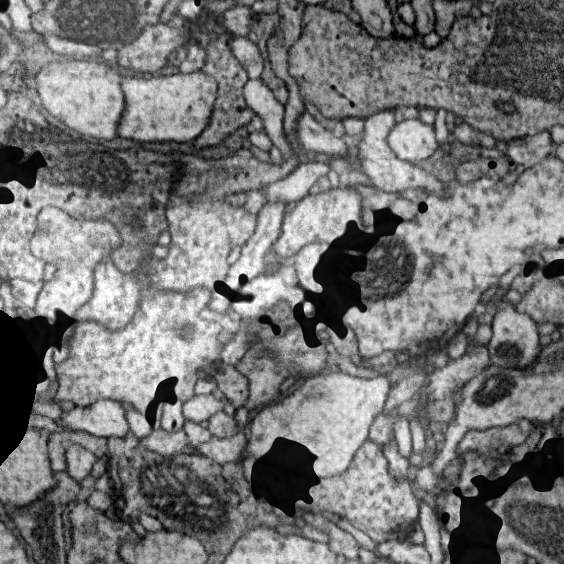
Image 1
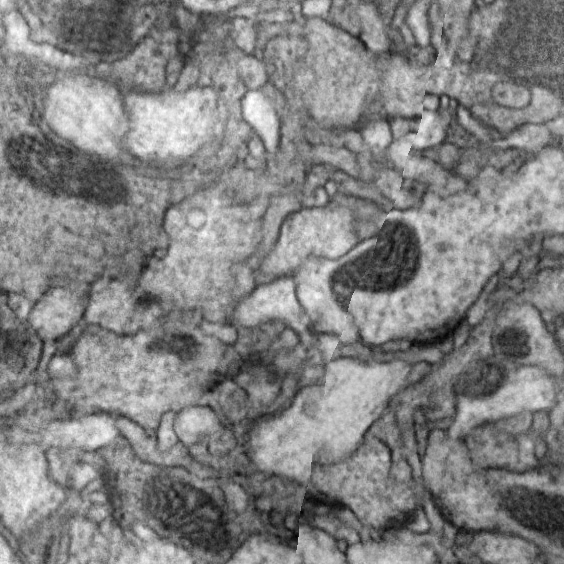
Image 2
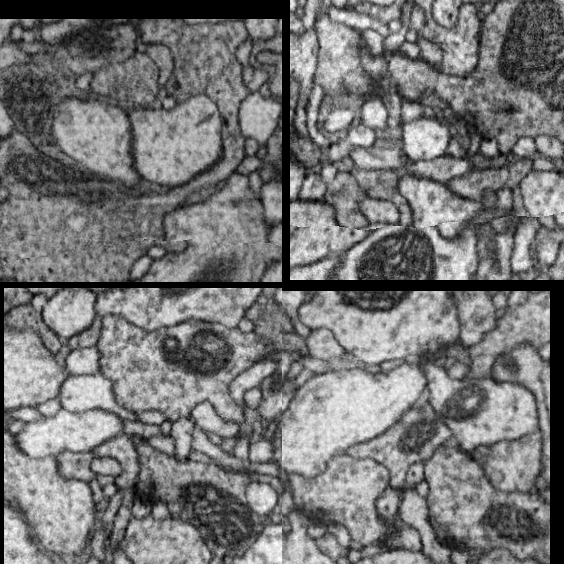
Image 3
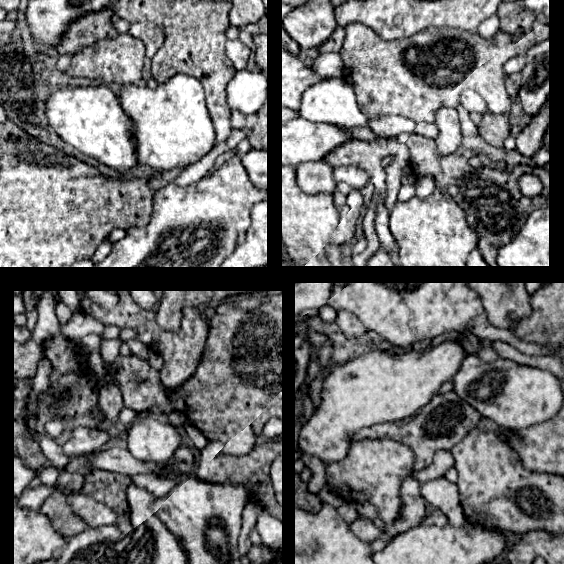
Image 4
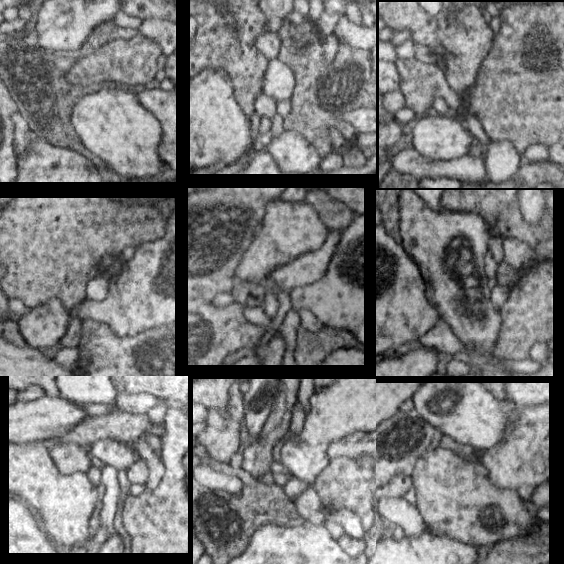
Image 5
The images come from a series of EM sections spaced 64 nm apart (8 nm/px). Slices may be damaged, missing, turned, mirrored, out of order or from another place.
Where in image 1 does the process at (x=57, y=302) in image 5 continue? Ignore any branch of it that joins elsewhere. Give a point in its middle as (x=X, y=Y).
(x=76, y=246)

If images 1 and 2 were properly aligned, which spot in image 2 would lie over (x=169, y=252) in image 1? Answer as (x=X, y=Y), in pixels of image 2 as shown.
(x=166, y=264)

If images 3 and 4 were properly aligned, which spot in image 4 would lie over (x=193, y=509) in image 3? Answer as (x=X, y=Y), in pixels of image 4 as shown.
(x=458, y=194)

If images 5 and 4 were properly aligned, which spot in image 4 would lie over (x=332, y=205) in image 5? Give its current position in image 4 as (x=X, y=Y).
(x=63, y=518)

